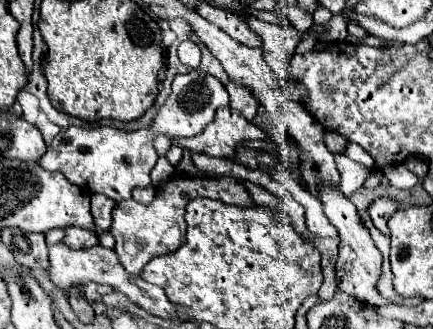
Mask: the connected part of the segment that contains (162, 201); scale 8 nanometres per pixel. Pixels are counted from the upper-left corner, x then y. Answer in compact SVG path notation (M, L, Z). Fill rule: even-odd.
M172 175L166 183L156 187L154 199L148 205L136 203L134 199L122 201L114 207L114 223L110 233L116 239L114 251L120 257L122 267L134 275L140 277L144 265L158 257L158 255L168 255L174 253L184 241L186 241L186 223L184 223L184 207L188 201L196 197L210 197L210 199L220 199L228 205L240 205L240 207L250 207L254 205L248 189L244 187L242 179L236 177L190 177L190 175Z

